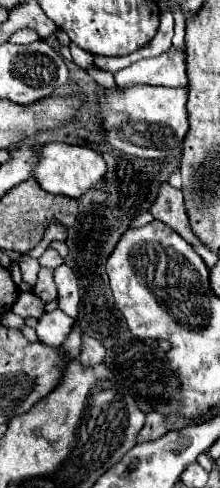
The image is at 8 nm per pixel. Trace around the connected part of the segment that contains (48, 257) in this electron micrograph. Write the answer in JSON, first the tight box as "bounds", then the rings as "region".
{"bounds":[38,249,64,269],"region":[[[46,249],[44,255],[42,255],[38,261],[40,261],[42,267],[50,267],[50,269],[56,269],[58,265],[64,263],[64,259],[62,259],[62,257],[58,255],[58,251],[54,251],[54,249]]]}

